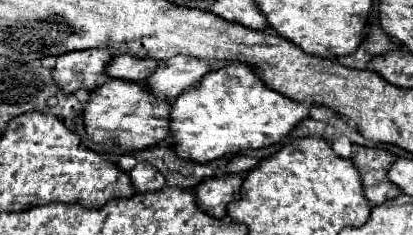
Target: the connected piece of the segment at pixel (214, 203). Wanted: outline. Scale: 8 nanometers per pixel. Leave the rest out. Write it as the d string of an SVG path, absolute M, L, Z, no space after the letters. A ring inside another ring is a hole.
M223 175L205 179L205 183L195 187L197 205L211 217L223 219L227 213L227 205L239 199L241 177L243 175Z

